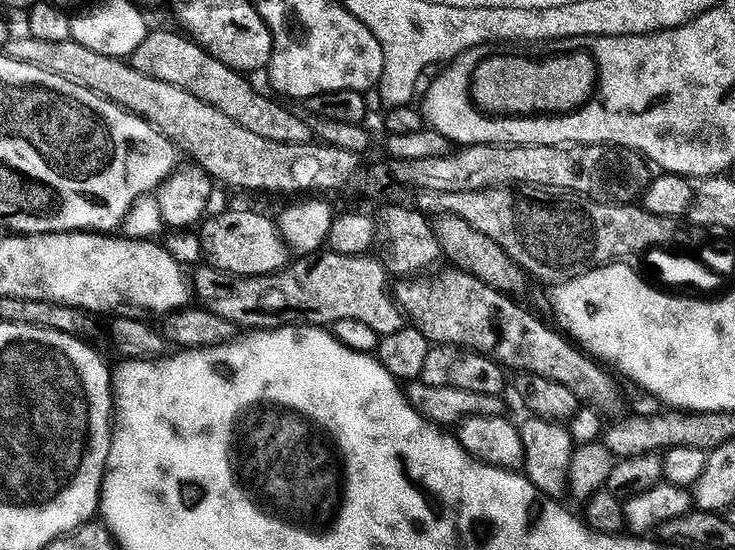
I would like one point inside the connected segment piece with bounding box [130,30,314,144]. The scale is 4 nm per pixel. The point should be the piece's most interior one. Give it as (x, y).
(183, 62)

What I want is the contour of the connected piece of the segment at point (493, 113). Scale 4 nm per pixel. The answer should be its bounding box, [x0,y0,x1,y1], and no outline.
[470,50,601,118]

